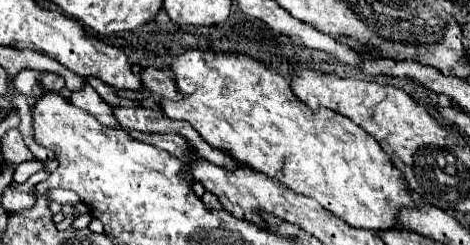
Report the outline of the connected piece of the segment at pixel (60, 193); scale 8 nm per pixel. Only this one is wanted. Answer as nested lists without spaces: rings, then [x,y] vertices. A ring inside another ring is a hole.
[[[50,189],[48,195],[50,195],[52,201],[56,201],[56,203],[60,203],[60,205],[78,205],[78,203],[84,203],[84,201],[78,197],[78,193],[68,191],[68,189]]]

